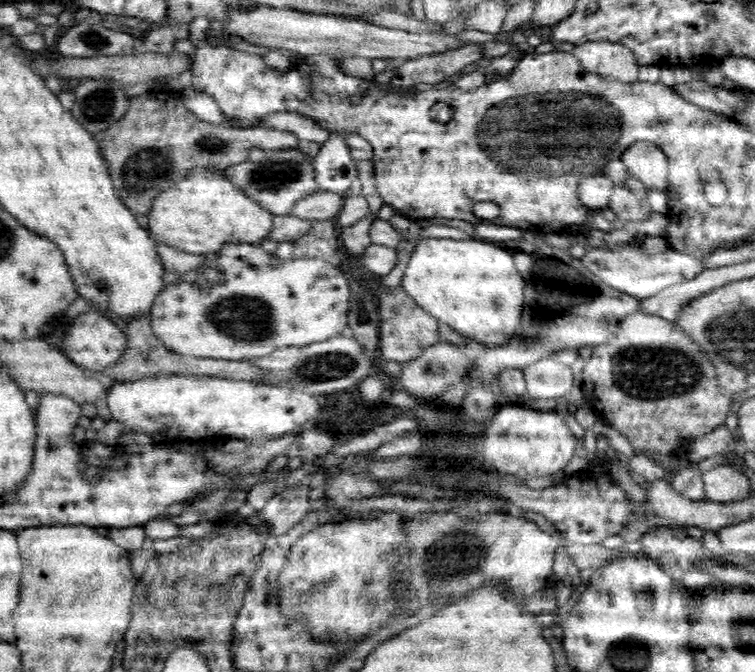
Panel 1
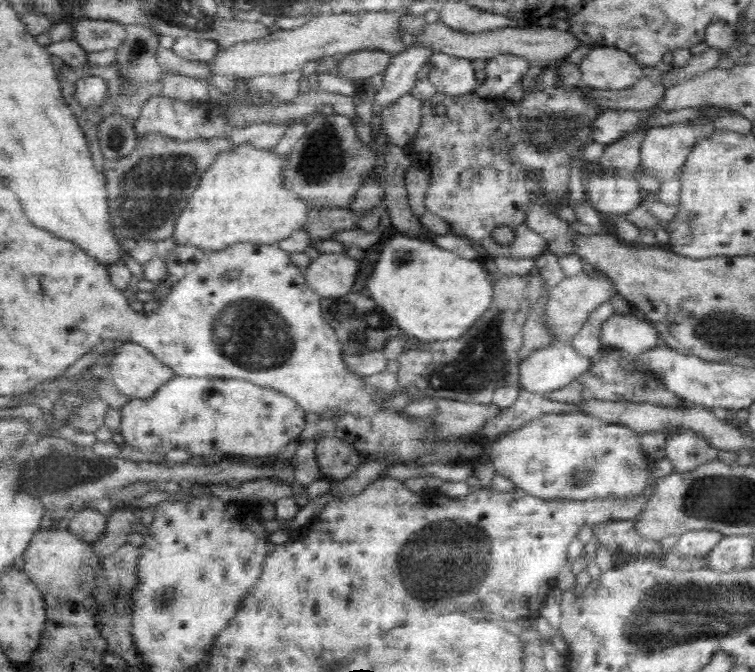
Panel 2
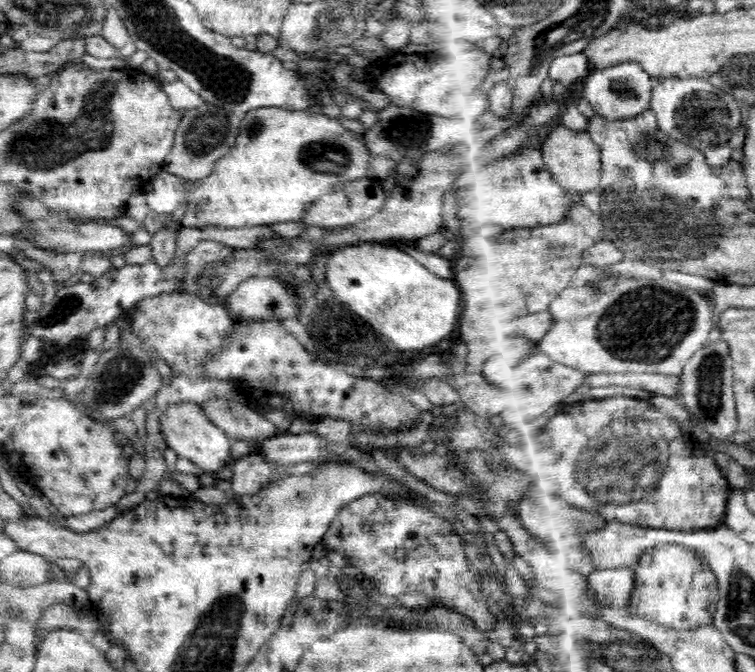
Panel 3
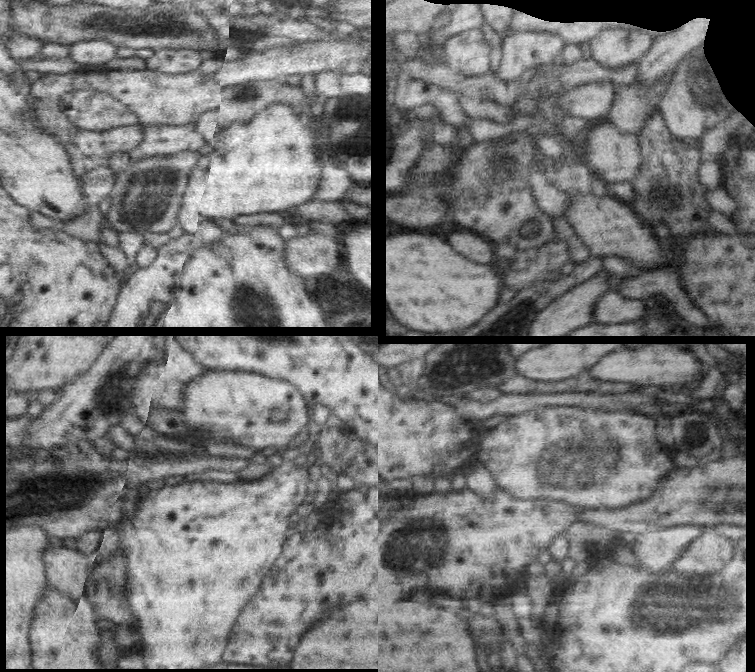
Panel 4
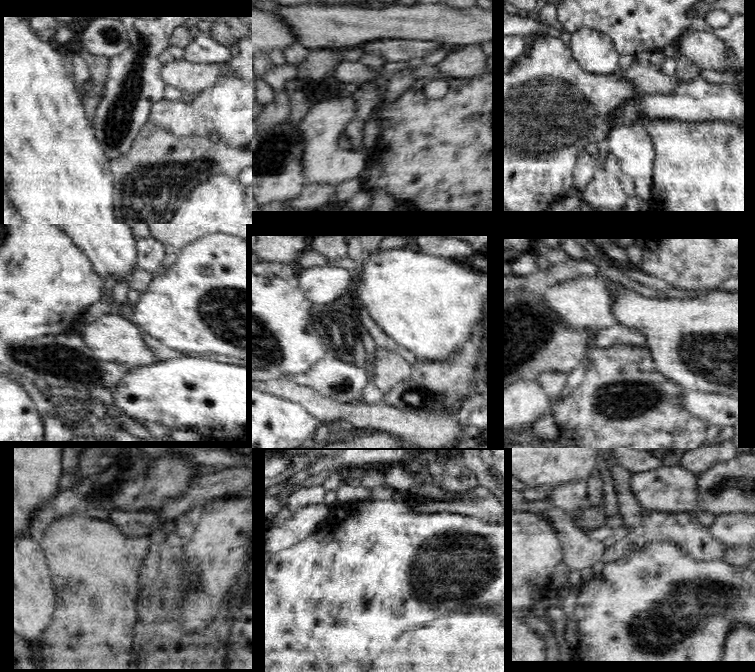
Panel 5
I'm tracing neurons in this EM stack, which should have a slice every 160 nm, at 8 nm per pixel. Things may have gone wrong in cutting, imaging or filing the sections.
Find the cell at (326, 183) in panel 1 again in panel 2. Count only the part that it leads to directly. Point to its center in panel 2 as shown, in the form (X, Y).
(400, 79)

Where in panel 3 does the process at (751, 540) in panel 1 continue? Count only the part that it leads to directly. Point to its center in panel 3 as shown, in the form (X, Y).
(613, 588)

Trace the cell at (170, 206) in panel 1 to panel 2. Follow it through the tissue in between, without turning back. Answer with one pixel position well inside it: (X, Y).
(241, 198)

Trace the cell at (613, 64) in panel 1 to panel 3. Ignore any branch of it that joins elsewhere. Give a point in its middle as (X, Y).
(622, 92)

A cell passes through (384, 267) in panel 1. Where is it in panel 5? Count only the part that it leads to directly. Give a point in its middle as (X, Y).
(320, 284)

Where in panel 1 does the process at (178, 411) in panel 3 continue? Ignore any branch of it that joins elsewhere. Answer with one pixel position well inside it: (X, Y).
(95, 342)

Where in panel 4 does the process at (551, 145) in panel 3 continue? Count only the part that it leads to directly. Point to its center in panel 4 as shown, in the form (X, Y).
(611, 155)

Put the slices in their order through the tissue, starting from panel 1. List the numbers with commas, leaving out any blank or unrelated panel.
1, 5, 2, 4, 3

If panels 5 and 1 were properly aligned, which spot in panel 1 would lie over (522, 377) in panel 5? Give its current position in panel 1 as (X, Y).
(554, 347)

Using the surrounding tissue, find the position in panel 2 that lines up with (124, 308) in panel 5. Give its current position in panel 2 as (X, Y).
(133, 322)

